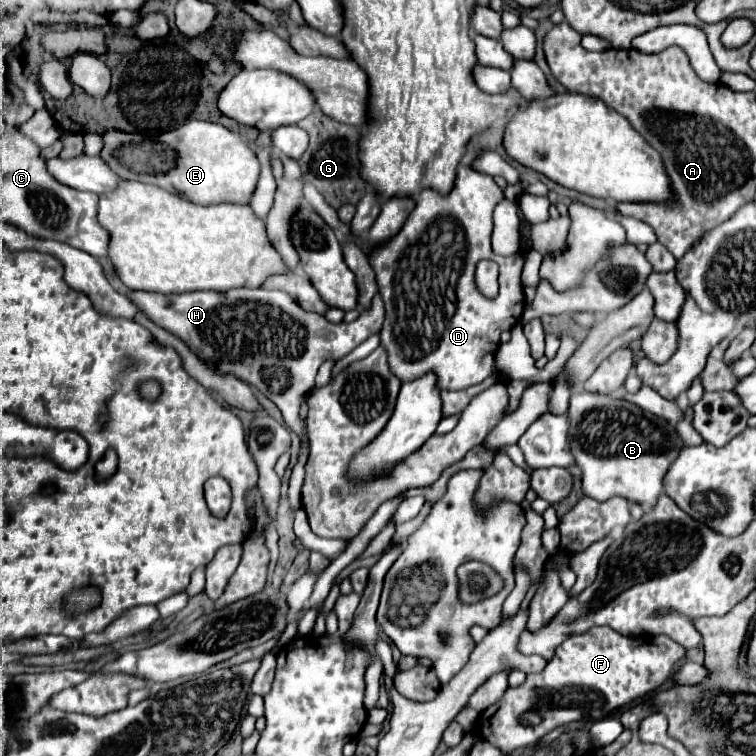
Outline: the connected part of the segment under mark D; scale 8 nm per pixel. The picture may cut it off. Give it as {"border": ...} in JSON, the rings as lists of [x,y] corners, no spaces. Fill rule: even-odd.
{"border":[[[458,167],[458,177],[456,177],[456,187],[454,187],[454,193],[446,195],[446,197],[440,197],[436,195],[436,191],[422,191],[422,195],[418,197],[416,201],[416,207],[414,211],[408,215],[402,231],[392,237],[386,245],[382,247],[376,247],[372,253],[370,253],[370,265],[376,273],[376,281],[378,281],[378,293],[384,301],[384,309],[386,309],[386,319],[384,319],[384,325],[380,329],[380,345],[386,349],[388,353],[388,365],[390,365],[390,371],[402,381],[414,381],[418,377],[424,377],[426,373],[434,373],[436,375],[436,387],[438,389],[448,389],[448,391],[458,391],[458,389],[466,389],[470,385],[476,385],[480,383],[482,379],[486,379],[490,373],[492,373],[492,367],[494,367],[494,355],[496,355],[496,349],[500,345],[500,333],[502,331],[508,331],[512,329],[520,315],[522,315],[522,307],[524,307],[524,295],[522,295],[522,283],[520,283],[520,273],[522,273],[522,253],[518,255],[512,255],[512,257],[502,257],[502,255],[496,255],[492,251],[492,245],[490,245],[490,237],[492,237],[493,231],[493,211],[494,207],[504,199],[504,193],[502,189],[494,183],[494,179],[482,171],[476,171],[472,167]],[[480,259],[492,259],[500,265],[500,293],[494,301],[488,301],[486,297],[482,297],[476,287],[474,287],[474,267]]]}

